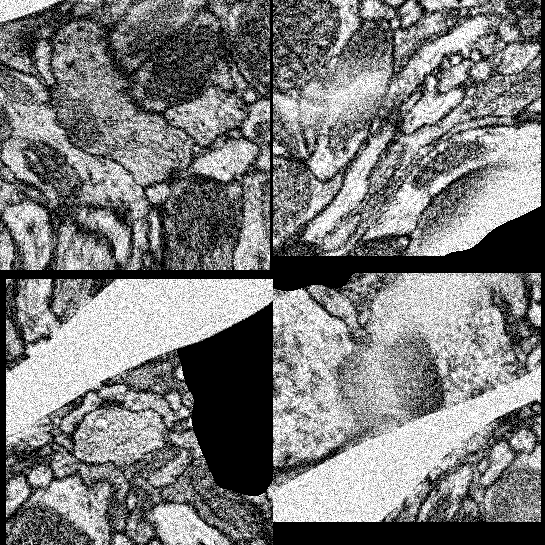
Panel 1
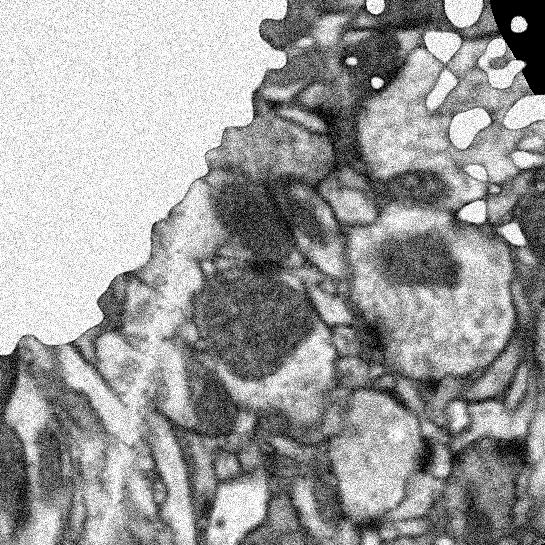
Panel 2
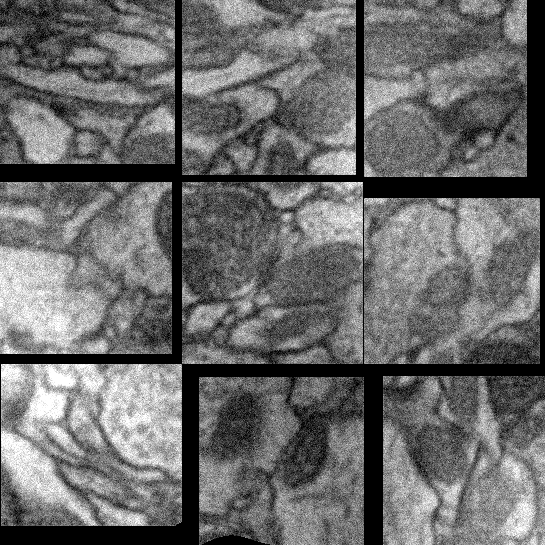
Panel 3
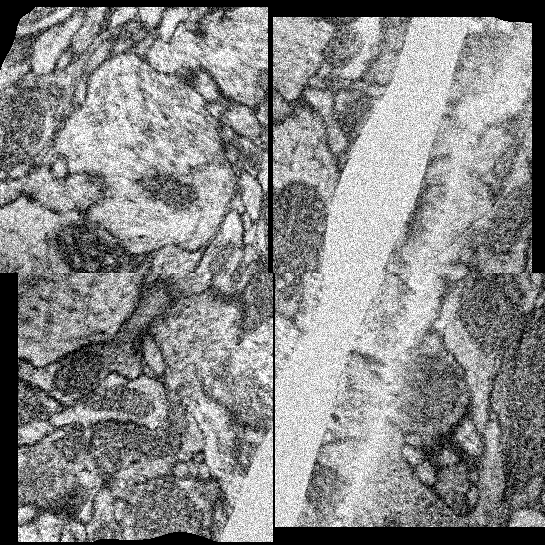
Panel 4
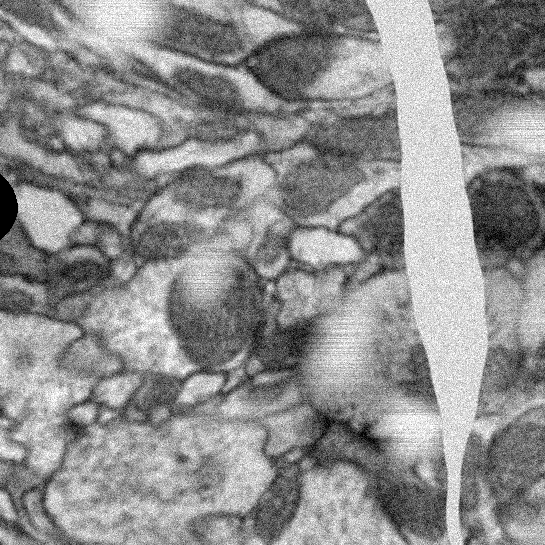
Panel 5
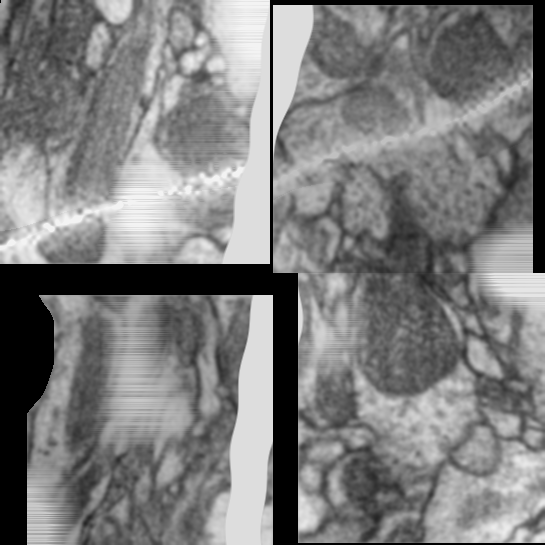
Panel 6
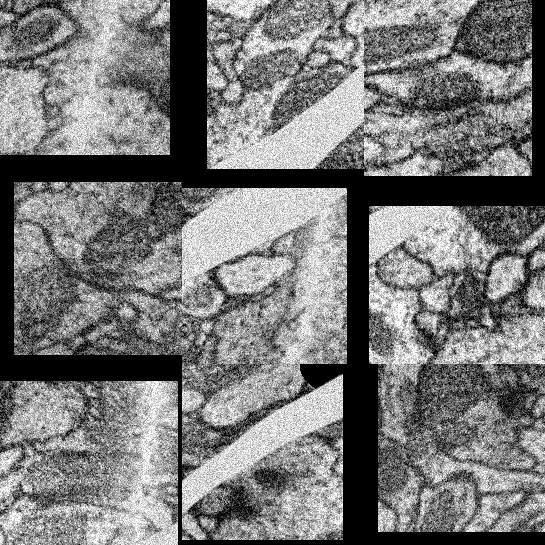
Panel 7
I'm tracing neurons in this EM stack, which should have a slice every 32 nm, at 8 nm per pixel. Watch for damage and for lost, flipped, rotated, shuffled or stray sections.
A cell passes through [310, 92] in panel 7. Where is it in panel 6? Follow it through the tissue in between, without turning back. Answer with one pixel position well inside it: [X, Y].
[413, 384]

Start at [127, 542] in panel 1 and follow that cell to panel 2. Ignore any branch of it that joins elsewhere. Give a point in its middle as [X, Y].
[244, 428]

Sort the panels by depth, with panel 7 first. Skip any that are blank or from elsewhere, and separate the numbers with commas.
7, 6, 5, 4, 3, 2, 1

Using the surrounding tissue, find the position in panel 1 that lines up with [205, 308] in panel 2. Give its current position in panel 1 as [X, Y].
[288, 77]

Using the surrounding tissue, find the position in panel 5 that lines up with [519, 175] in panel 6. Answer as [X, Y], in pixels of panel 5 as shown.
[374, 443]

